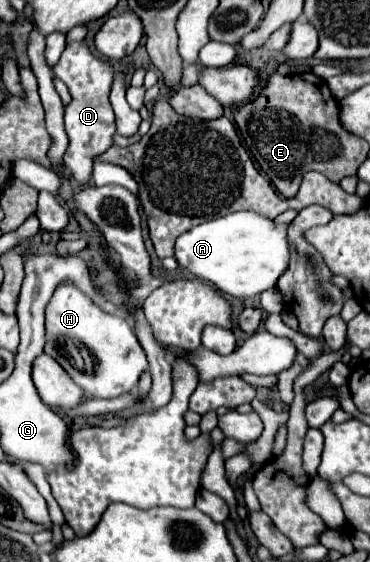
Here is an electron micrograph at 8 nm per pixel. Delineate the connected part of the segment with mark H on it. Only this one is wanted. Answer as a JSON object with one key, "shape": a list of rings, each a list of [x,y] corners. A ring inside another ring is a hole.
{"shape":[[[58,286],[52,300],[46,304],[44,316],[44,352],[52,356],[86,394],[114,398],[134,390],[140,374],[148,368],[148,360],[132,332],[132,326],[124,318],[100,310],[76,286]]]}

